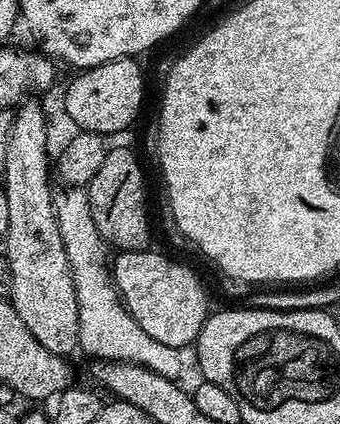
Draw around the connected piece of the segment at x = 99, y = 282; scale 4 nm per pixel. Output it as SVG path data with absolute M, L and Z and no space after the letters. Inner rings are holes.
M65 187L53 197L55 217L59 221L59 233L67 253L69 268L75 281L75 297L79 305L79 347L93 355L94 360L106 359L116 363L138 363L149 371L176 380L181 371L178 348L163 345L139 329L139 325L129 316L117 293L111 274L110 256L105 256L107 244L95 229L95 217L91 217L89 192L84 187Z

